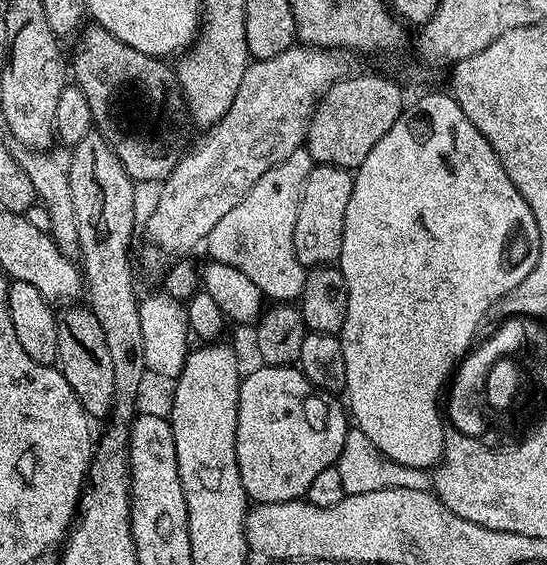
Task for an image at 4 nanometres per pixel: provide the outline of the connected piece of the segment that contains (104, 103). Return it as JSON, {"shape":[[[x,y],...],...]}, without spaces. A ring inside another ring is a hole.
{"shape":[[[98,25],[84,26],[77,42],[79,44],[75,47],[75,56],[72,59],[70,56],[69,67],[75,70],[74,86],[79,87],[81,93],[85,93],[85,101],[89,101],[94,130],[106,141],[109,149],[113,149],[117,161],[121,161],[125,173],[129,173],[136,184],[158,184],[167,179],[188,146],[187,131],[183,128],[185,100],[174,70],[170,66],[167,68],[162,58],[146,55],[133,49],[133,45],[125,45],[125,41],[117,41],[113,33]]]}

